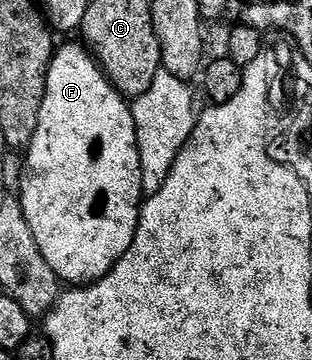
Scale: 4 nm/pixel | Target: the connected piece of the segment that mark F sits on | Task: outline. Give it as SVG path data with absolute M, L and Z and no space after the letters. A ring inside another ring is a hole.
M84 44L65 45L54 52L46 70L46 87L37 126L27 150L25 178L19 200L23 215L58 281L73 287L103 279L131 247L141 218L141 164L137 128L130 102L105 78Z

